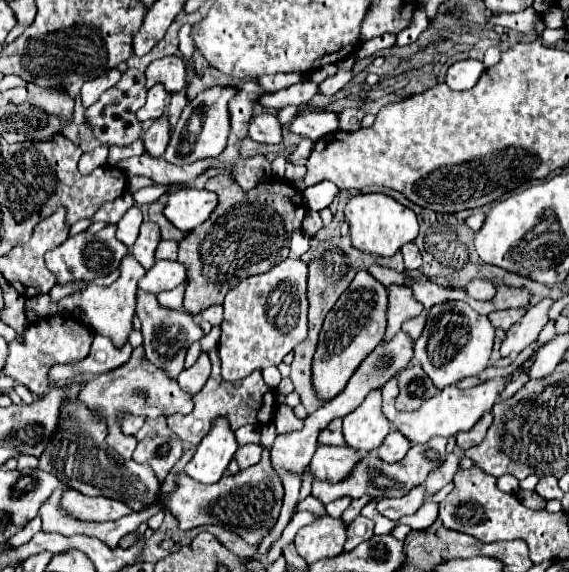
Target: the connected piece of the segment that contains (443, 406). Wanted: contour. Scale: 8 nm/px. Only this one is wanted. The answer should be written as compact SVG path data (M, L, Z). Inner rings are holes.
M397 375L393 379L389 379L385 385L383 385L383 411L387 415L387 419L393 423L395 429L399 429L409 441L413 443L425 443L429 441L431 437L435 435L441 435L441 437L451 437L459 431L469 431L485 413L491 411L491 407L495 405L495 397L499 395L499 389L507 387L507 383L513 381L515 375L509 375L509 377L495 377L495 379L489 379L489 381L483 381L481 385L473 387L473 389L465 389L461 391L459 387L451 385L451 387L445 387L441 389L433 401L425 401L417 411L411 411L411 413L397 413L395 411L395 399L399 394L399 388L397 383Z

